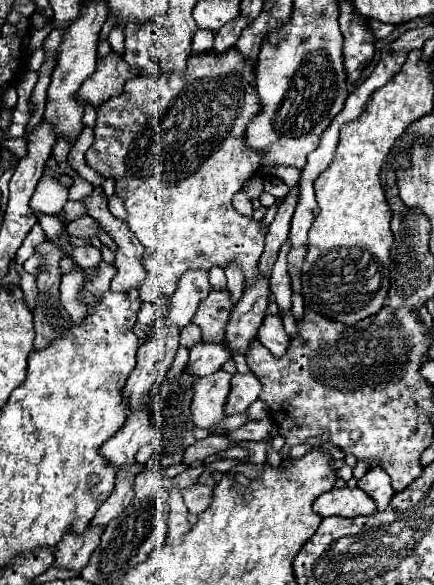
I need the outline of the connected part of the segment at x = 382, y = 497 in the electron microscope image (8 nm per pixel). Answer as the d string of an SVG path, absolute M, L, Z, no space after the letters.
M369 467L369 471L357 481L357 487L363 489L377 503L377 511L387 509L391 497L395 495L391 479L381 467Z

